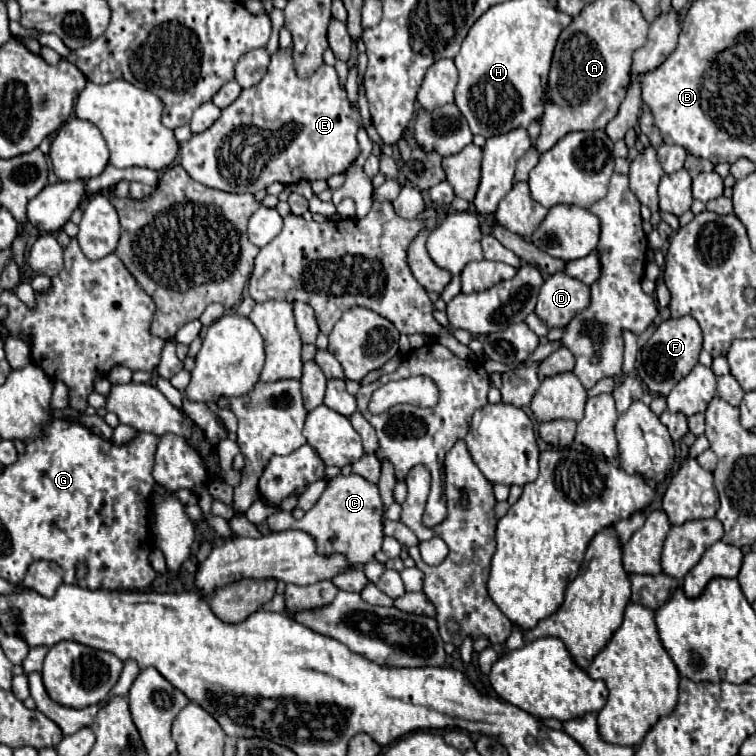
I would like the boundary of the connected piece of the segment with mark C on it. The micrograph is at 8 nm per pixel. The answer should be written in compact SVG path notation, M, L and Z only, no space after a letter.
M337 475L327 481L325 491L319 501L305 513L303 519L293 519L287 511L277 511L267 517L267 527L271 531L301 529L315 537L319 553L343 553L347 555L351 567L365 565L381 549L383 541L383 501L377 483L365 481L361 475Z

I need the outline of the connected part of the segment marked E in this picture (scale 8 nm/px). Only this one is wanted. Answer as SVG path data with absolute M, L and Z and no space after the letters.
M277 49L271 55L265 77L257 85L243 89L237 101L225 107L209 129L193 135L181 145L181 165L201 185L239 195L257 193L275 181L297 183L303 179L329 179L335 173L345 173L361 153L357 143L359 129L365 129L365 123L359 109L349 103L335 67L323 63L311 77L301 79L295 71L291 49Z

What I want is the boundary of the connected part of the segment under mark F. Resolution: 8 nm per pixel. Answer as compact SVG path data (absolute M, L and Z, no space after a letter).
M693 317L663 321L641 351L641 365L639 365L641 381L647 385L651 393L665 397L699 363L701 345L703 345L701 327L697 325L697 321L693 321Z

